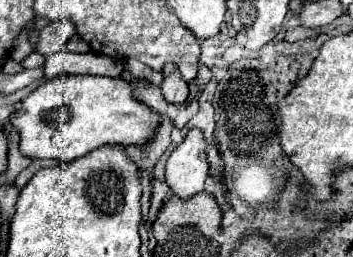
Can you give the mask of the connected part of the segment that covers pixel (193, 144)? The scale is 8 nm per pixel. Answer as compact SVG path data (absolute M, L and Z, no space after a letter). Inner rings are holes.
M192 128L166 160L166 182L176 196L188 198L204 190L208 172L206 138L200 128Z

